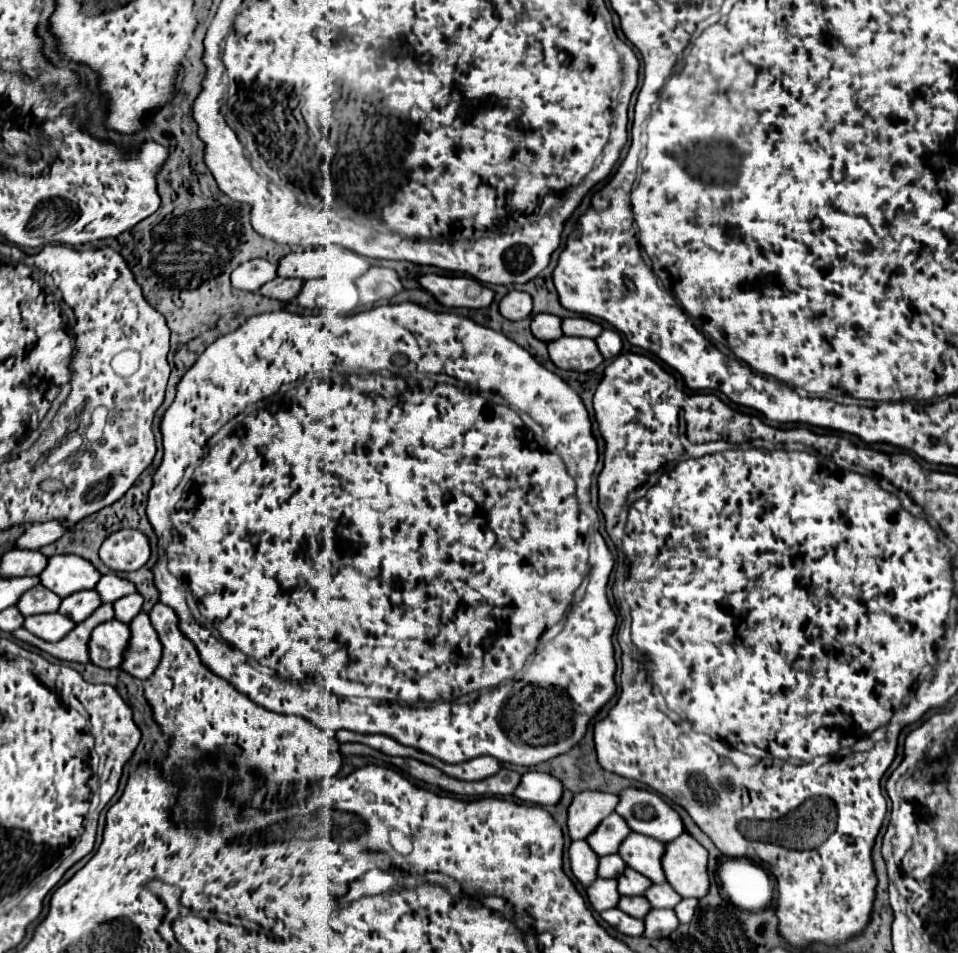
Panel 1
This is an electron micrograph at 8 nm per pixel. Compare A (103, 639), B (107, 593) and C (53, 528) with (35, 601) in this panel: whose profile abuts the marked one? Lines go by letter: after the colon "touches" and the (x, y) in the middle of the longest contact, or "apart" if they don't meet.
A: apart
B: apart
C: apart

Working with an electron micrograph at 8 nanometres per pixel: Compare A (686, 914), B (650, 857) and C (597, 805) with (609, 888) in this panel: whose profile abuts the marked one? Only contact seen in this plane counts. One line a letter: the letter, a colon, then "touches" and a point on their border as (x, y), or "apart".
A: apart
B: apart
C: apart

